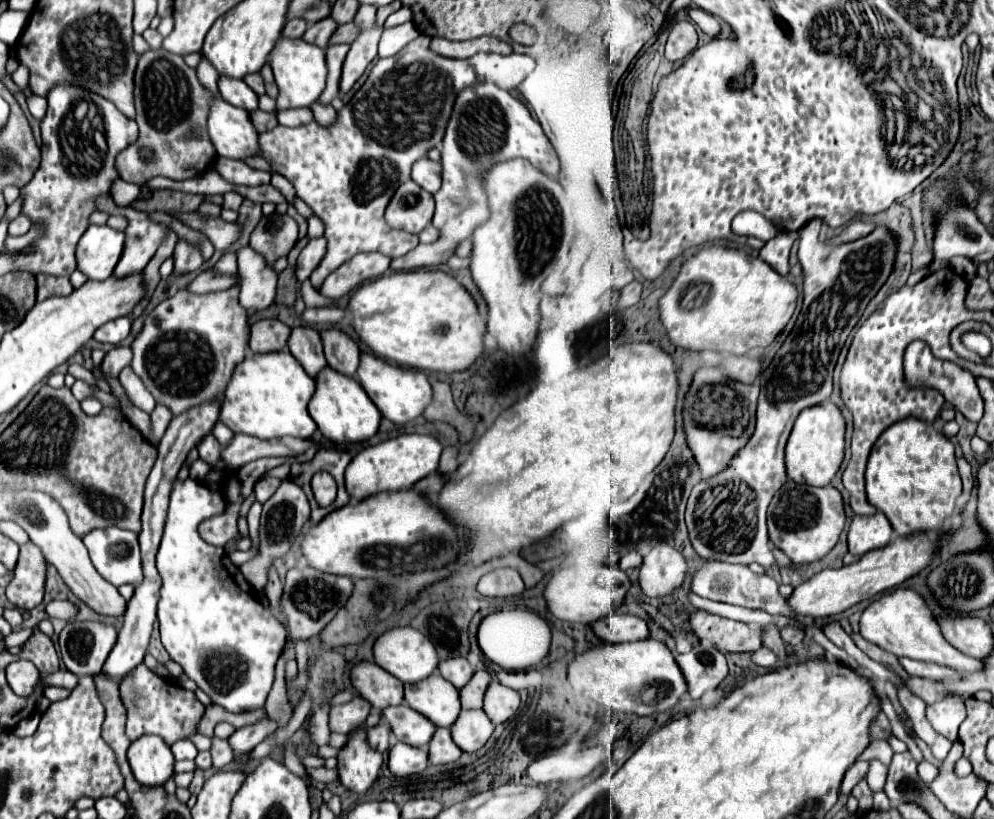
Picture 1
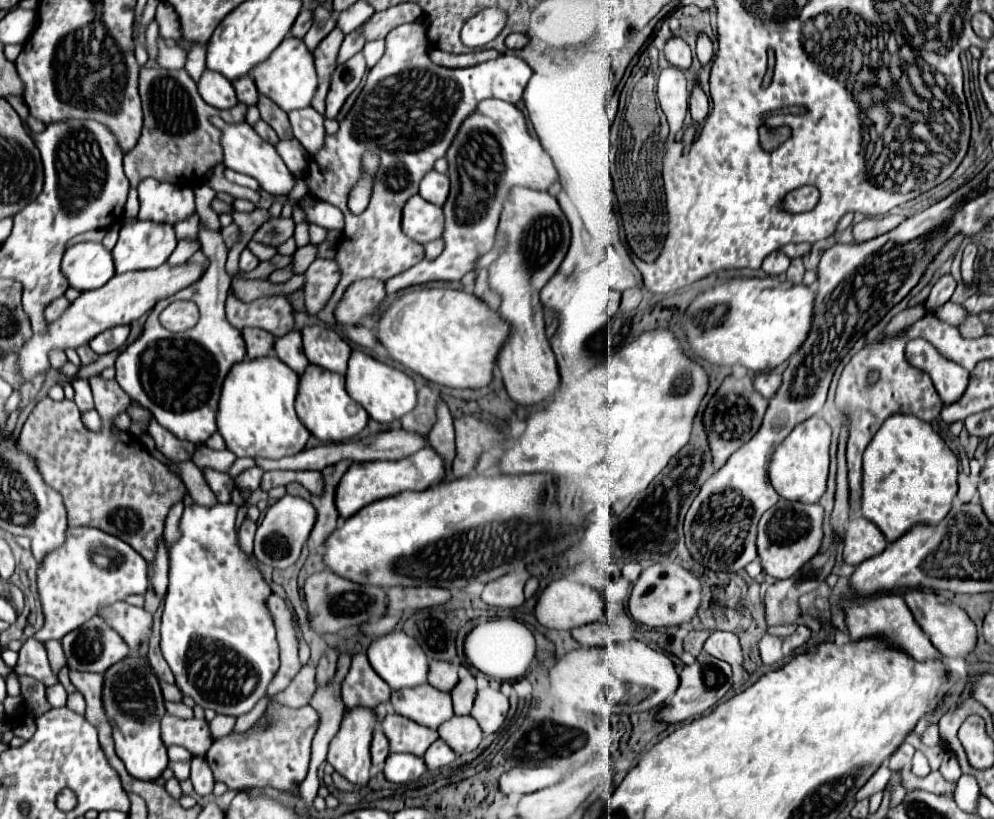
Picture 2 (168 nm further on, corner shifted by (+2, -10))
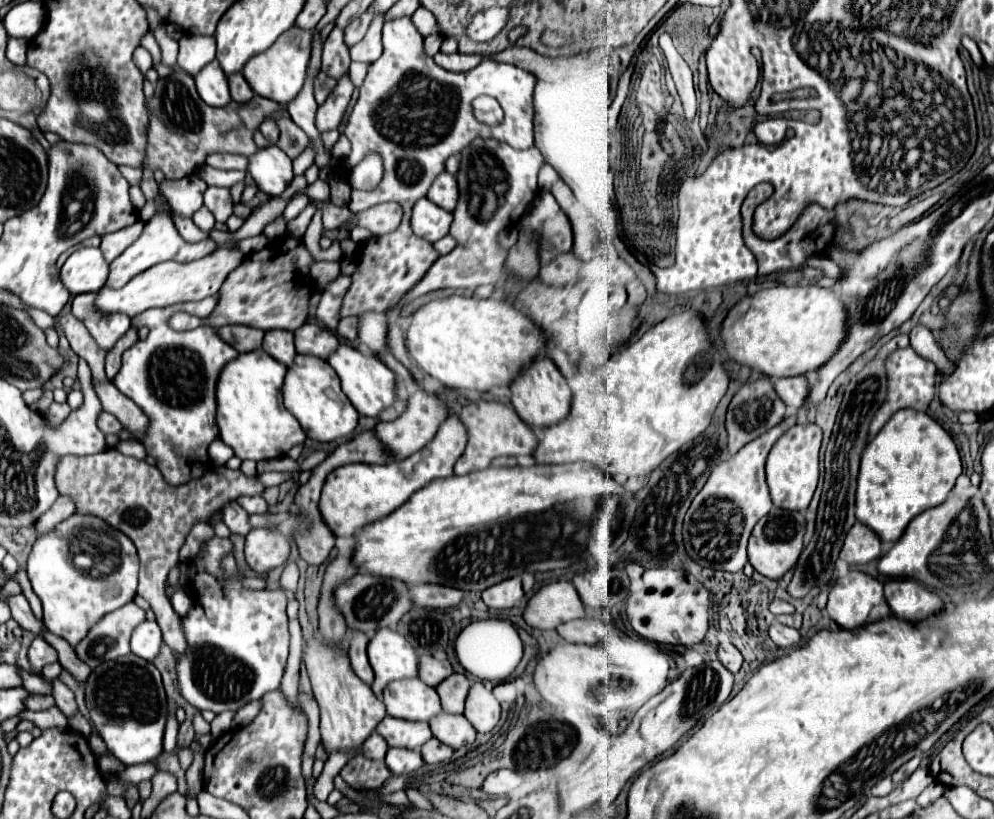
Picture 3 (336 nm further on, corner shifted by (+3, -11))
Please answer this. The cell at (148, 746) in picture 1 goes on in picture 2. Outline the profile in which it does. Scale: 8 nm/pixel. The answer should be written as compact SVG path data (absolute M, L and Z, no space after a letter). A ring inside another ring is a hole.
M124 658L104 674L104 708L114 728L116 754L126 770L146 782L154 782L168 766L166 746L160 740L160 718L164 714L164 700L156 674L142 658Z

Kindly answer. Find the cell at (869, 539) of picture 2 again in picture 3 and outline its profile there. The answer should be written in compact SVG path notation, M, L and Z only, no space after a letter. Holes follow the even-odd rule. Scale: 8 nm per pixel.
M855 523L845 537L845 545L839 555L849 565L865 565L881 557L881 539L863 523Z

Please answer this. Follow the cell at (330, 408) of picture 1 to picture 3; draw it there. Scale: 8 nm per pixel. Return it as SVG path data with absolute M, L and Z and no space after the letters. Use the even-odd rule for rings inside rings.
M297 355L293 367L287 369L283 381L283 403L289 413L297 417L305 435L315 441L333 441L353 433L359 413L341 391L341 383L333 367L325 359L313 359L311 355Z

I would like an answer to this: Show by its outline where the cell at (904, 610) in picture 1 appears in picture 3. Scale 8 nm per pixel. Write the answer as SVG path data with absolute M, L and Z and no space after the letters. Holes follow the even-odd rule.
M849 571L845 577L839 577L829 591L829 601L827 601L827 613L829 617L843 629L855 629L863 623L873 623L881 617L887 617L891 613L889 605L885 603L883 597L883 583L873 579L871 575L863 571Z

